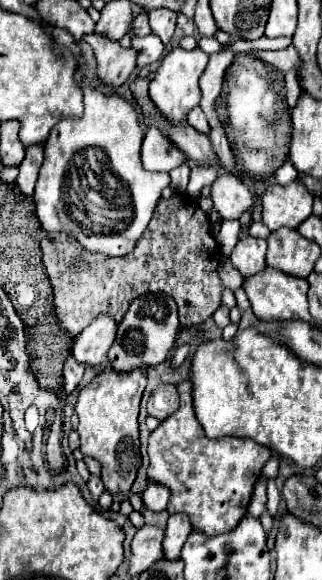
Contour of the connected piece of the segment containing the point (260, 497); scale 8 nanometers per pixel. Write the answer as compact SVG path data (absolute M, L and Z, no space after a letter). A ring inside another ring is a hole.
M260 477L254 485L254 495L248 507L248 513L254 513L254 517L258 517L266 505L266 481L268 481L266 477Z

